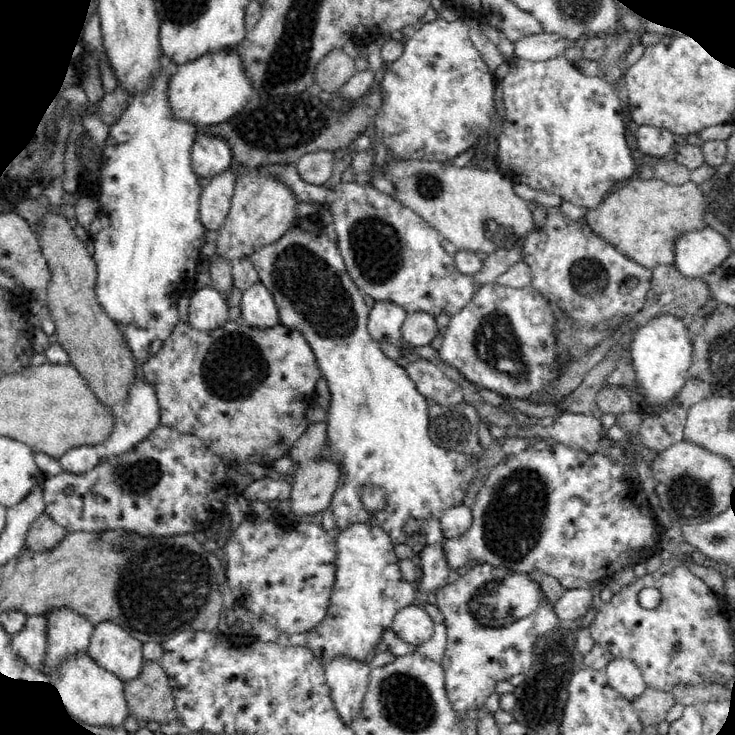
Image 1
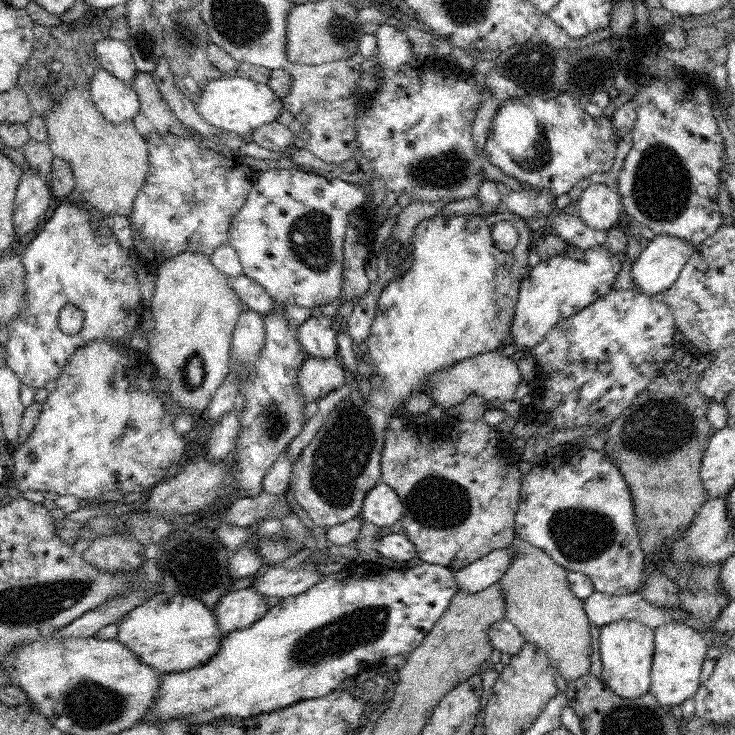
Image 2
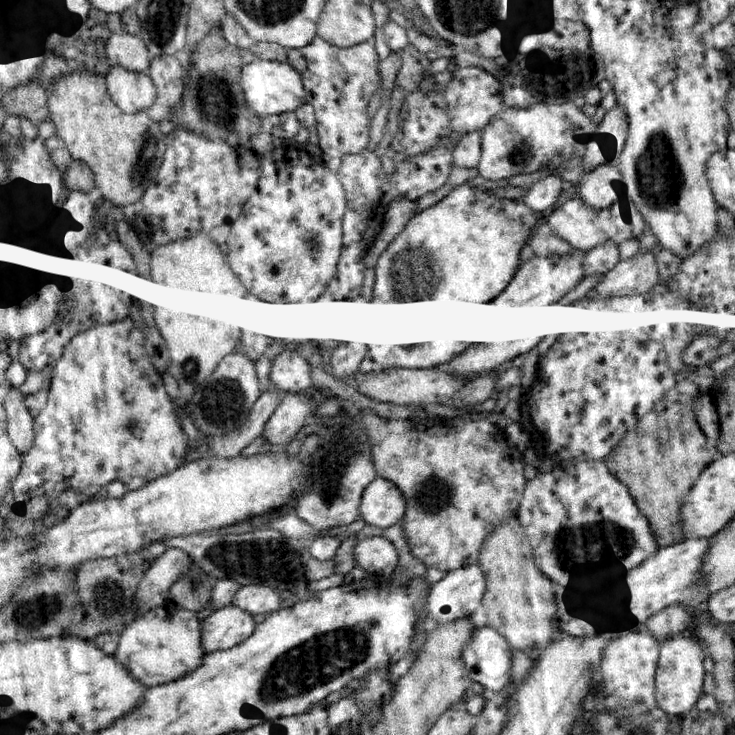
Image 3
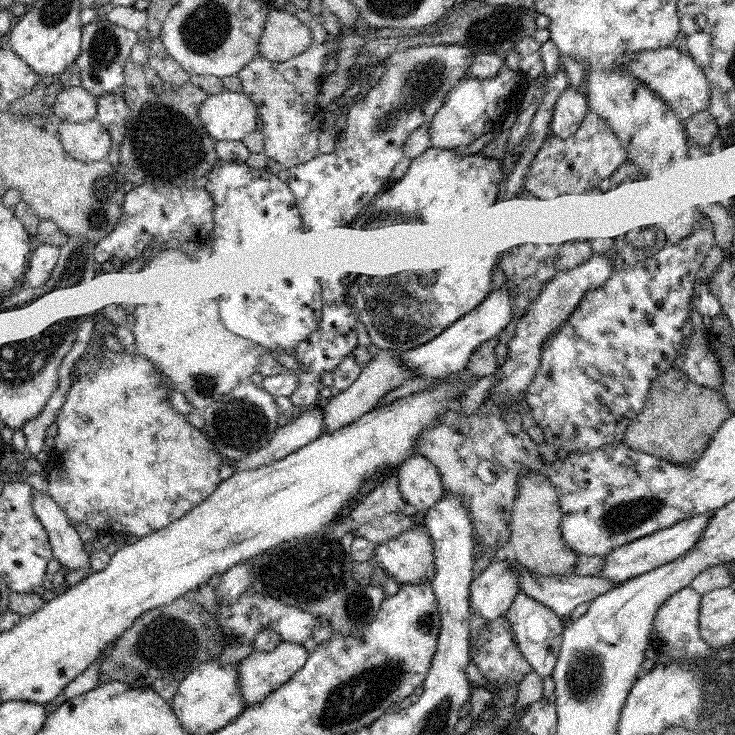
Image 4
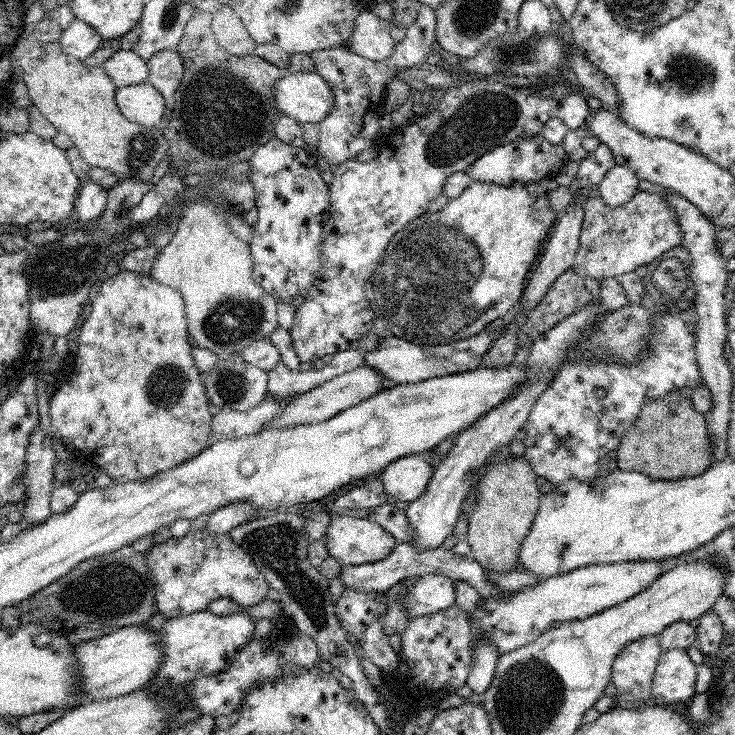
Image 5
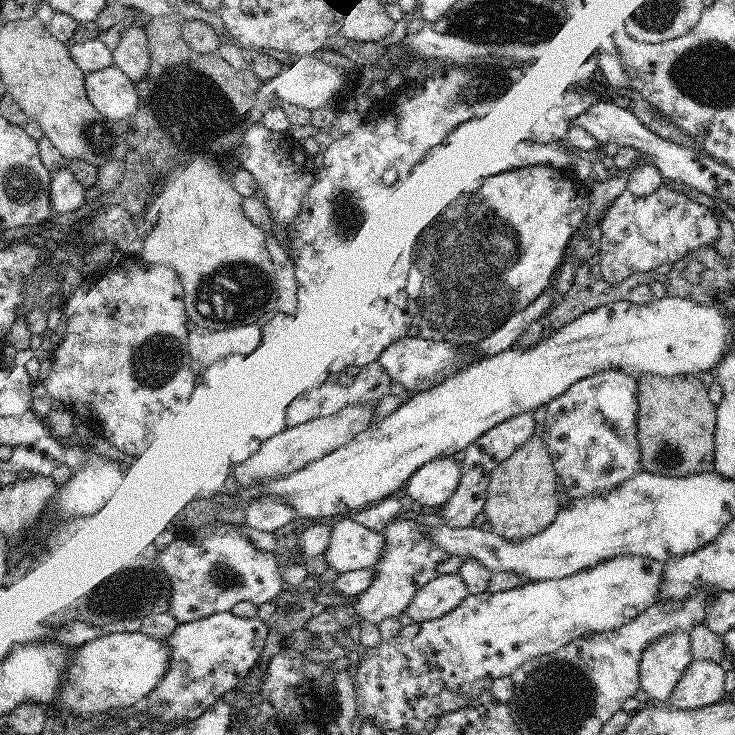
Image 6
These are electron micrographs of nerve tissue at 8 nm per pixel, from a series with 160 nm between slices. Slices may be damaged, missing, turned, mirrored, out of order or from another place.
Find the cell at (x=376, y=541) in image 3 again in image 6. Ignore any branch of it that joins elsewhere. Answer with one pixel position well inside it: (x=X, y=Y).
(x=353, y=548)

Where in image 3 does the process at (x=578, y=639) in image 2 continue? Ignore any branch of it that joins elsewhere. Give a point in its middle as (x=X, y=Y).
(x=520, y=602)

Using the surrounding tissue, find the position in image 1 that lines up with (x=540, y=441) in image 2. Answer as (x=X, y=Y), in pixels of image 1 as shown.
(x=236, y=494)

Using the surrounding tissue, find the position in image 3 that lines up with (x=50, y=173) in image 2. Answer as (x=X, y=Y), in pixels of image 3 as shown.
(x=59, y=173)

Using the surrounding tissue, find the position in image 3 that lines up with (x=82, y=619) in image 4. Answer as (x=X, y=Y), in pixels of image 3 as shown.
(x=27, y=562)

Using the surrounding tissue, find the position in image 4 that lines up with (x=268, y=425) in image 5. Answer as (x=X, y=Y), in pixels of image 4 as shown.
(x=288, y=456)

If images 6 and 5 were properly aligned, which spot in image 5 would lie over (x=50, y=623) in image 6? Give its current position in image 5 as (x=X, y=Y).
(x=19, y=624)

